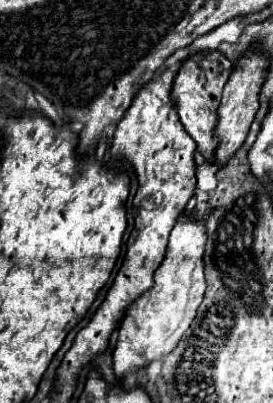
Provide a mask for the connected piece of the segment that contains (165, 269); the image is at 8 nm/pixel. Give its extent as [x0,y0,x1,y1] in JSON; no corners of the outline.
[112,215,206,379]

